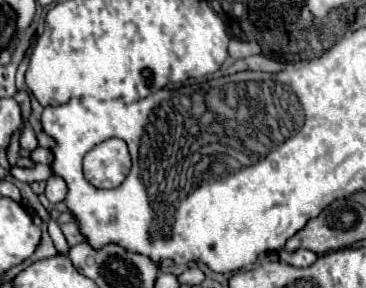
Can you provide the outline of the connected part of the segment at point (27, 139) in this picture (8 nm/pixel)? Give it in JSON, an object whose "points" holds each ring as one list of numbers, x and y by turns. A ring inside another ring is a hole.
{"points":[[24,123,24,131,22,131,22,135,20,135,20,147,22,147,24,151,34,151,34,149,38,149,38,141,36,141,36,135,34,135,30,123]]}

